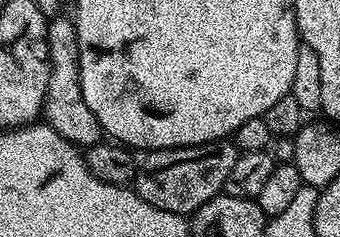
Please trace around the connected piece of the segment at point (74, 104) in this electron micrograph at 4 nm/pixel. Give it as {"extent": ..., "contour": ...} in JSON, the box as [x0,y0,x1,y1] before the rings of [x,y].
{"extent":[43,16,105,148],"contour":[[[59,16],[48,19],[48,63],[50,80],[46,84],[43,121],[50,128],[54,128],[58,136],[70,140],[75,146],[81,148],[95,146],[105,137],[105,132],[98,124],[98,116],[94,116],[94,112],[90,112],[90,107],[86,105],[86,100],[82,100],[78,32],[71,17]]]}

